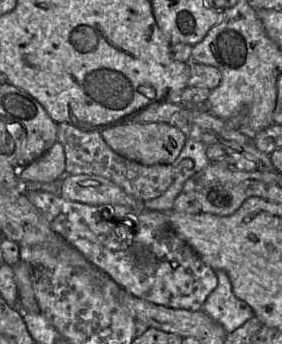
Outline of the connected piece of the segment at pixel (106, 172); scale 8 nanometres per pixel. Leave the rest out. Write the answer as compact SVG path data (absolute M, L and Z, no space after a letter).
M57 124L57 142L64 149L65 171L68 175L99 175L124 190L128 195L148 201L163 194L174 180L172 164L146 166L114 152L101 136L101 130L83 130L72 124Z

